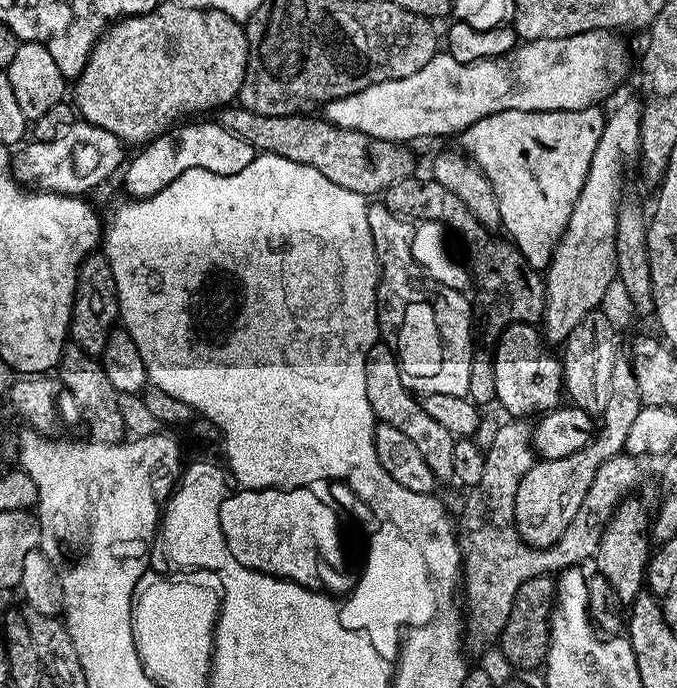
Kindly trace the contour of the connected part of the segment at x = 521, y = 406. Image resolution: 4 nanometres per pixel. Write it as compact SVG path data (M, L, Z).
M511 324L494 345L492 365L496 400L509 417L528 418L531 412L544 414L556 408L565 395L561 357L551 356L544 346L545 337L536 324Z

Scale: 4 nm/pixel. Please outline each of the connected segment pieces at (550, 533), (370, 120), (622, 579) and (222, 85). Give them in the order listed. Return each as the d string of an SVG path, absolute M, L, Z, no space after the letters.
M624 354L617 355L610 378L609 401L606 402L606 410L600 414L600 424L602 420L603 426L601 424L591 441L578 452L564 459L539 459L519 480L515 494L515 526L528 545L549 548L558 542L581 509L598 470L605 461L624 452L630 429L642 408L631 359Z
M612 30L603 32L583 32L574 34L566 38L542 38L541 40L529 40L517 43L505 56L495 56L489 60L475 60L473 64L458 62L447 54L437 54L422 66L422 70L414 70L414 74L406 74L406 78L394 78L386 82L378 82L374 86L366 86L366 90L358 90L358 94L350 94L346 98L330 100L323 105L323 119L329 120L334 126L342 126L346 130L358 130L362 134L370 134L375 140L395 140L397 142L412 142L419 136L452 136L464 132L474 122L486 118L490 114L498 114L502 110L522 110L523 112L573 112L599 105L599 100L604 100L620 83L624 80L624 75L628 72L628 52L624 49L624 44L619 40L617 33Z
M625 498L616 507L616 513L608 520L598 550L594 557L595 571L605 576L612 588L612 595L624 606L631 605L636 595L645 587L644 571L650 555L650 512L647 512L636 498Z
M161 2L154 10L150 10L141 16L126 16L122 20L116 21L109 27L108 31L101 36L100 40L94 46L82 74L77 76L74 81L76 87L76 100L74 99L75 111L79 119L86 124L102 126L102 130L110 130L114 138L118 138L126 146L143 146L149 144L155 136L161 136L169 128L179 125L185 118L192 118L195 112L204 112L207 108L219 110L225 106L231 105L240 95L240 87L246 74L248 65L248 34L245 25L237 17L227 16L213 8L191 8L182 2L168 4Z

